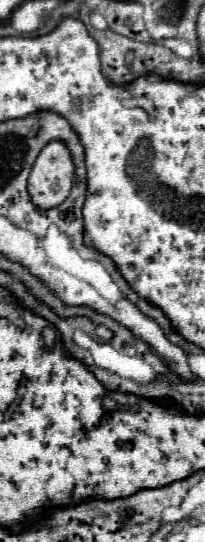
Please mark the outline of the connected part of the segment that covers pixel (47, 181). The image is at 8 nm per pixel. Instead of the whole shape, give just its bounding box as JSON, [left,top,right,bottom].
[28,142,74,210]

